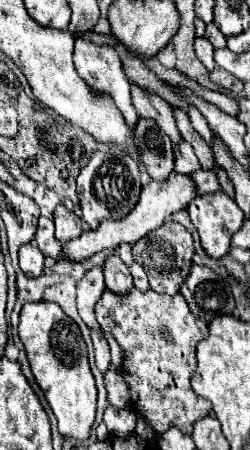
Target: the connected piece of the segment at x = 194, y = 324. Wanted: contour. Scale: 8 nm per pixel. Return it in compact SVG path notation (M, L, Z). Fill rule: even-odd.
M132 289L126 295L104 291L96 303L96 319L102 331L114 335L126 351L124 379L130 389L132 407L148 419L156 433L178 427L192 433L192 423L210 413L212 405L192 391L190 379L196 369L196 345L208 335L206 321L192 315L182 295L160 295L156 291Z

